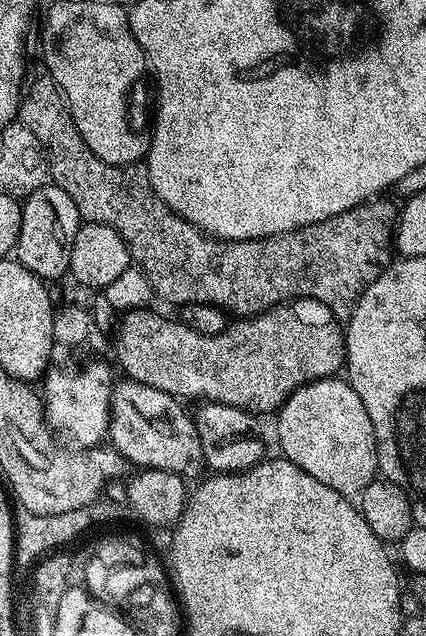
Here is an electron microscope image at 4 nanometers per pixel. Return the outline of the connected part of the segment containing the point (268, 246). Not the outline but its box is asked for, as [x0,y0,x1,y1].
[17,71,400,319]

